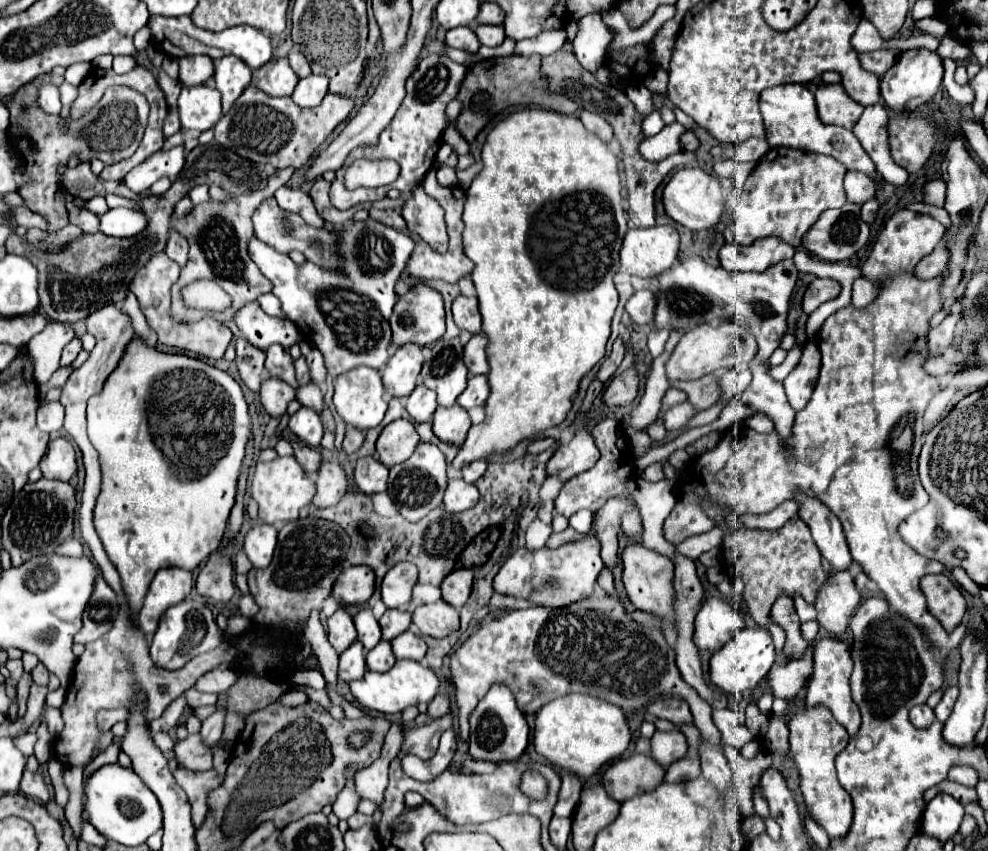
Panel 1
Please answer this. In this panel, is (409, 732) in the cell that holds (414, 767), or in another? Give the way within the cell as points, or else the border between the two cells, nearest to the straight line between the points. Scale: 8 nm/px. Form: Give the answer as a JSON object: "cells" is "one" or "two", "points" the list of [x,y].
{"cells":"two","points":[[406,755],[411,754],[422,760],[429,760],[437,752],[442,732],[454,727]]}

